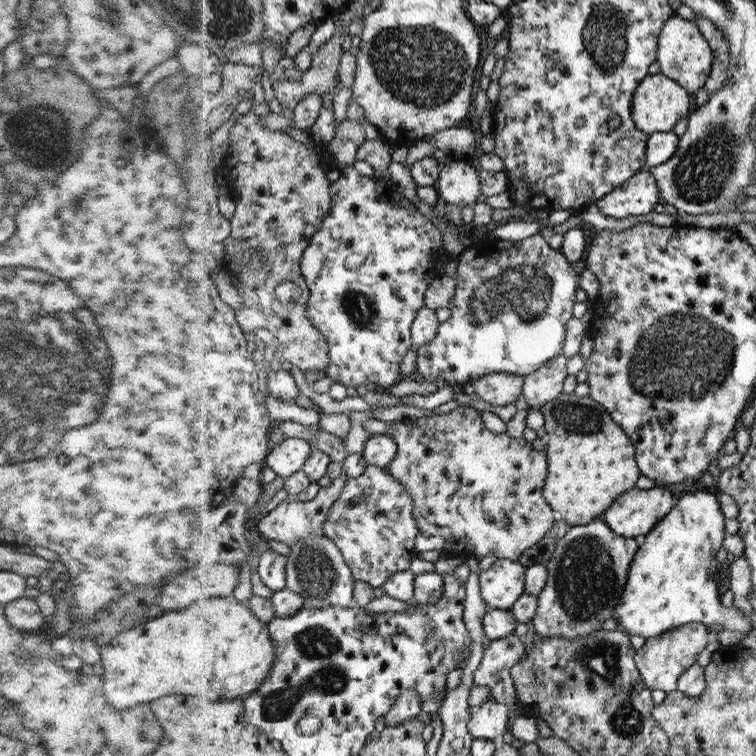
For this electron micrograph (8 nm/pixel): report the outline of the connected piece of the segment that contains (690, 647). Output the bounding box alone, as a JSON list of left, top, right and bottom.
[636,623,708,693]

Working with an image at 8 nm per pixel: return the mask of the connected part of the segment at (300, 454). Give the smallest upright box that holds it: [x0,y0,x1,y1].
[265,438,315,480]

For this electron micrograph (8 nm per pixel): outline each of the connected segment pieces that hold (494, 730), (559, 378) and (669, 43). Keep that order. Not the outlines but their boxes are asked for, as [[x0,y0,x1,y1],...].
[[467,700,510,740],[521,354,569,409],[657,15,713,92]]

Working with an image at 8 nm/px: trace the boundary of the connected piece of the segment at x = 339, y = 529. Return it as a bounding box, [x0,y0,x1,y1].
[325,465,421,588]

